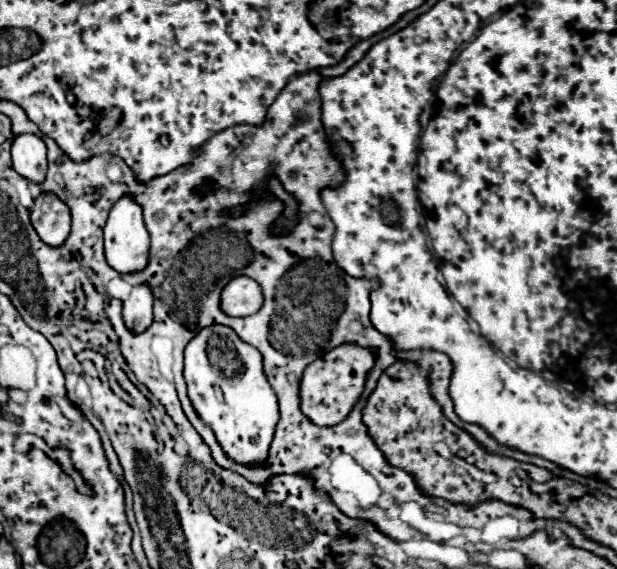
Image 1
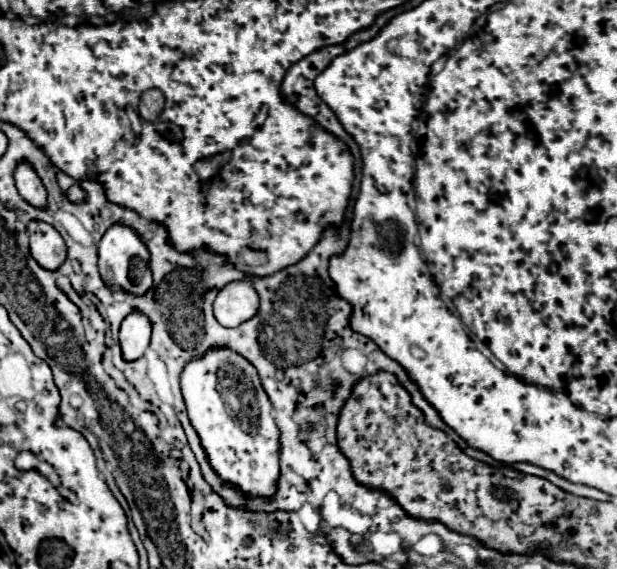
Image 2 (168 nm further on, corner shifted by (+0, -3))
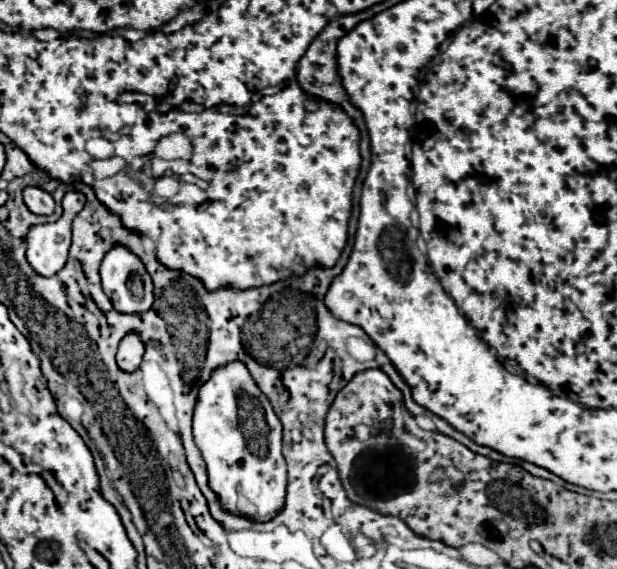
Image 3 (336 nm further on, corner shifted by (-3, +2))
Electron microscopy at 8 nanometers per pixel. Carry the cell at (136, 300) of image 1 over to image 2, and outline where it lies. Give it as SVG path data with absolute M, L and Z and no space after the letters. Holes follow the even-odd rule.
M142 311L128 313L120 327L122 357L126 361L134 361L134 359L142 357L150 345L150 335L152 335L150 319Z

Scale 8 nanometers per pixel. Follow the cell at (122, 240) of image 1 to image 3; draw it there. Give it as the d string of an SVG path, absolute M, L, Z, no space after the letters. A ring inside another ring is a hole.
M115 246L113 250L109 250L105 254L103 264L101 264L101 284L103 284L103 292L111 300L113 308L121 314L143 314L153 304L151 276L147 274L141 260L123 246Z

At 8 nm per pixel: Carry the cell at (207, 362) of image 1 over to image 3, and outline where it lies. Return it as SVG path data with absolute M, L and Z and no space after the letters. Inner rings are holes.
M231 362L217 368L209 382L199 388L199 400L193 416L193 436L195 444L203 454L209 472L209 488L219 496L223 510L237 514L239 498L247 498L257 508L257 522L273 520L285 506L285 486L287 486L287 464L281 454L281 420L273 412L267 396L257 388L249 370L241 362Z

